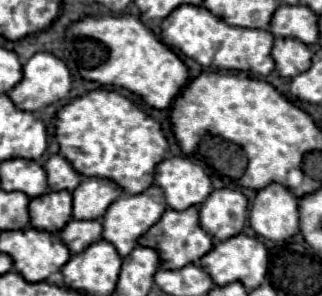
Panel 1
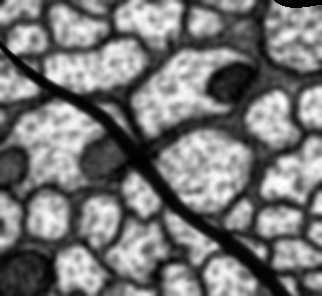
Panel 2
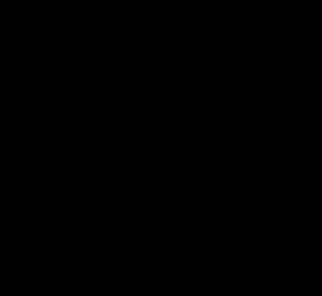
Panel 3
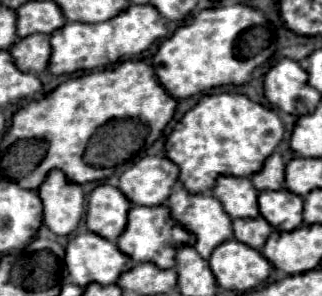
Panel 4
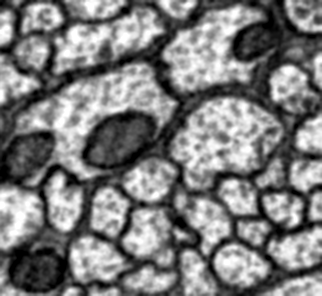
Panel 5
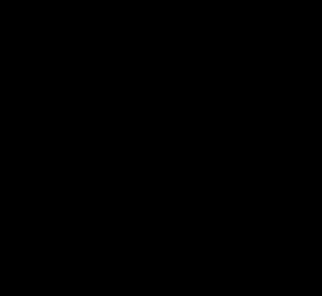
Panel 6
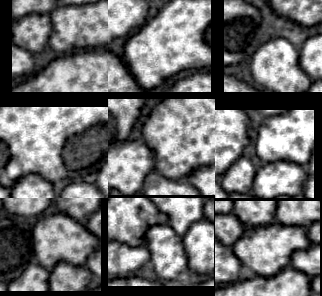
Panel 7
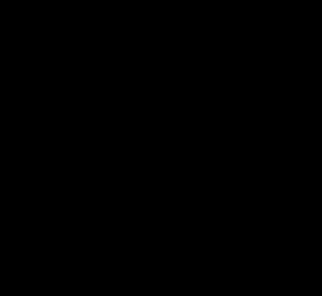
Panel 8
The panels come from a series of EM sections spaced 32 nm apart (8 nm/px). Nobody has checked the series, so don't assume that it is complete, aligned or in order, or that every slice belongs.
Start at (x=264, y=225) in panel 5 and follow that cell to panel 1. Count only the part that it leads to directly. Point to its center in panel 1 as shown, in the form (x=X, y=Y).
(x=76, y=235)

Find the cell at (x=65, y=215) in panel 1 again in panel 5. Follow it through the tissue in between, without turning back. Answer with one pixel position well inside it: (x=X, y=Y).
(x=286, y=209)

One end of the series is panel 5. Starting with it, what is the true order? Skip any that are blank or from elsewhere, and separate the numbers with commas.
5, 4, 2, 7, 1

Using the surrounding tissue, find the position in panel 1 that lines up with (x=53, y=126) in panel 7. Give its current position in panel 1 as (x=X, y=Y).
(x=255, y=133)

